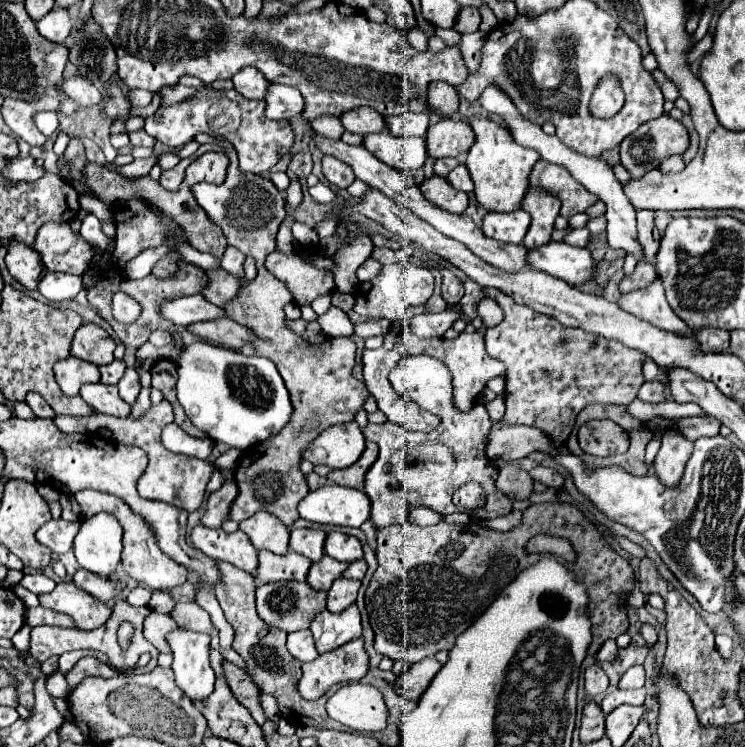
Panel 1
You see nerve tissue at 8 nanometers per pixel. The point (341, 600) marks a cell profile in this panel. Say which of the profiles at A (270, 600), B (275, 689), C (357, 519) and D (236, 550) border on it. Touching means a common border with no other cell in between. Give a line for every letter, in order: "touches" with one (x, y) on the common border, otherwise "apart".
A: touches (326, 600)
B: apart
C: apart
D: apart

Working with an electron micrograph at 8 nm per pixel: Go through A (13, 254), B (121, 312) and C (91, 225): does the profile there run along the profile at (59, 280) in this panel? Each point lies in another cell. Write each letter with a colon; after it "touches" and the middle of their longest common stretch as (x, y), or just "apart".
A: touches (40, 279)
B: apart
C: apart

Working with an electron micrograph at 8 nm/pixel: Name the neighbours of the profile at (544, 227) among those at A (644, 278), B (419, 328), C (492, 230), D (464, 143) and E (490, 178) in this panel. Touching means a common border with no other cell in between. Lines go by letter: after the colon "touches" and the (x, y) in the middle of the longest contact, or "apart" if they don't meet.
A: apart
B: apart
C: touches (529, 224)
D: apart
E: touches (523, 197)

